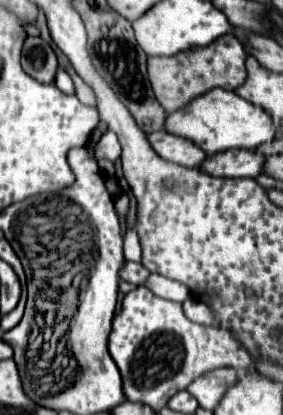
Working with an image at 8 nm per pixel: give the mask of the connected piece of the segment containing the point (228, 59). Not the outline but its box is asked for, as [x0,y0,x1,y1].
[147,33,247,113]

